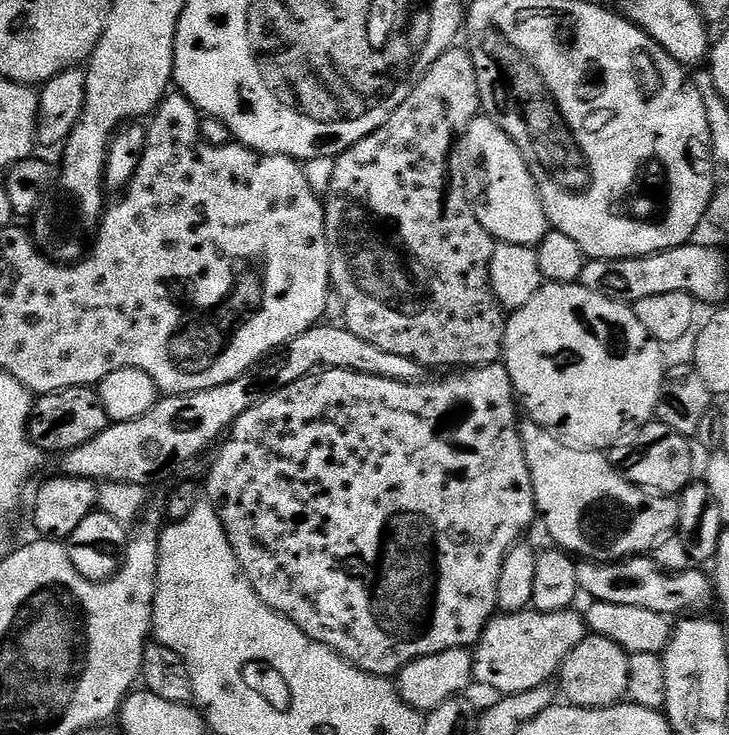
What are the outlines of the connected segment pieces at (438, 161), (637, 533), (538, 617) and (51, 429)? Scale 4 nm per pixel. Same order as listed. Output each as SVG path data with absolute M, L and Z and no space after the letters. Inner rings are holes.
M464 46L447 48L432 63L430 70L426 70L424 77L412 87L406 102L402 102L402 106L398 106L398 110L394 110L394 114L390 114L390 118L386 118L382 126L378 126L378 130L374 130L369 136L362 138L340 156L335 157L334 178L330 178L330 190L323 197L326 238L330 246L330 274L335 299L337 296L341 306L344 307L343 327L358 334L358 338L378 346L378 350L386 350L386 354L402 354L402 358L414 358L414 362L423 364L428 370L481 368L484 364L497 363L504 355L506 312L500 307L490 282L490 258L494 254L497 241L493 240L492 235L478 222L467 199L460 197L459 200L456 196L448 196L448 163L451 160L453 163L454 149L458 141L470 126L470 122L481 115L481 112L478 70L474 70L472 55Z
M531 422L520 424L520 437L524 443L526 466L530 466L530 478L534 482L539 519L542 524L544 520L545 530L552 535L551 543L573 557L584 562L611 564L614 560L627 560L629 556L642 556L651 553L679 525L679 499L631 484L622 478L620 471L603 451L577 448L547 428Z
M506 612L489 620L479 642L474 645L472 674L475 683L493 688L496 694L534 690L548 684L559 673L564 659L586 635L583 615L567 612Z
M95 387L67 388L41 396L33 403L32 417L28 419L28 438L33 440L45 454L63 454L78 446L86 446L90 438L98 438L110 421Z

